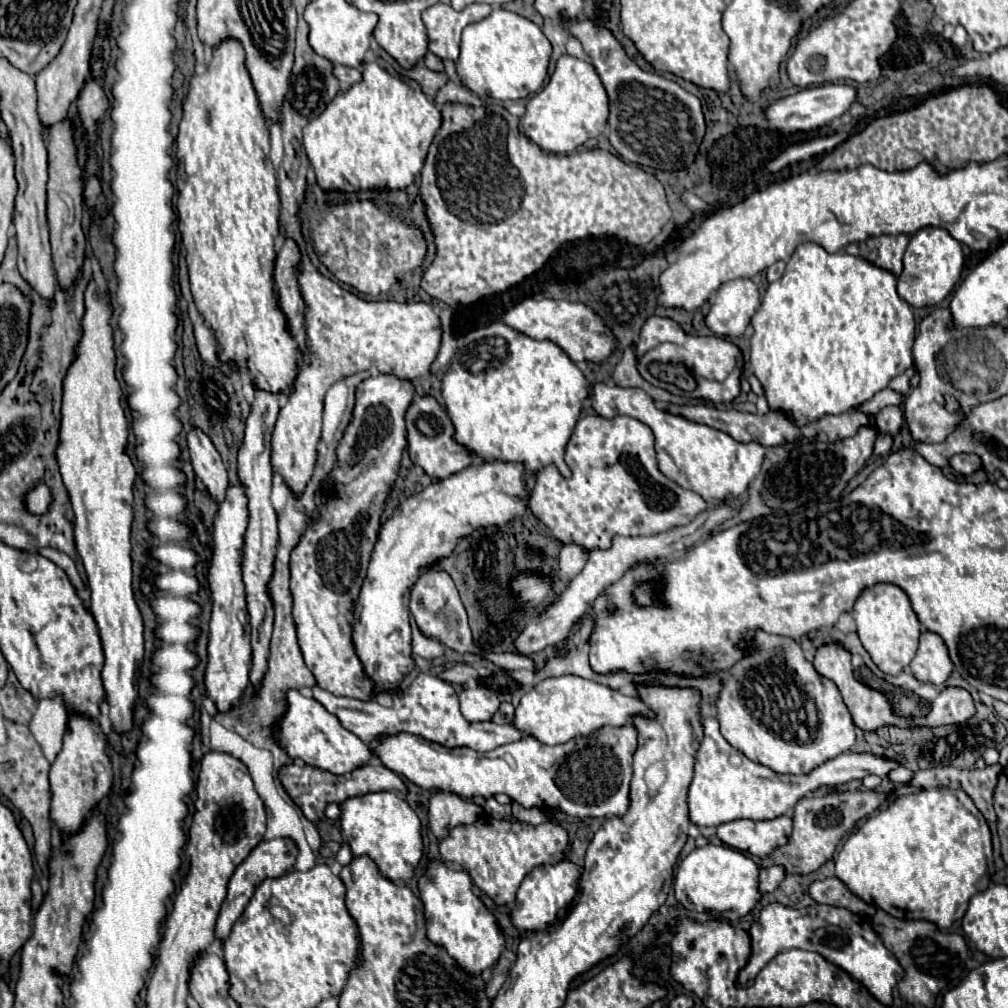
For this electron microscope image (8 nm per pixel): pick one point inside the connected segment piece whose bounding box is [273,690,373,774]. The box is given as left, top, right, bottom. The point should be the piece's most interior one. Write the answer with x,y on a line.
306,730

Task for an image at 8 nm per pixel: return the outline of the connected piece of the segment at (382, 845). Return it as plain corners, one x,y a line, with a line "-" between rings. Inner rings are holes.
369,792
347,798
339,804
339,828
353,856
371,856
381,874
389,880
409,880
423,856
421,824
417,814
397,792

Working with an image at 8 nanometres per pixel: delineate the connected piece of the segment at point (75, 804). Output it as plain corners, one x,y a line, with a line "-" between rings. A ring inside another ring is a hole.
71,712
67,730
63,736
63,748
51,764
51,820
57,822
63,834
73,834
81,828
87,814
111,788
111,760
105,752
107,736
101,730
97,718
87,718
79,712

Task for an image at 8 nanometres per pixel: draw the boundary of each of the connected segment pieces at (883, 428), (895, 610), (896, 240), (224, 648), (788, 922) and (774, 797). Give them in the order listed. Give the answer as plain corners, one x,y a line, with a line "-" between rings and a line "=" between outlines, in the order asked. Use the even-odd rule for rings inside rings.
889,406
889,408
883,408
877,416
875,416
875,424
879,428
879,432
883,434
897,434
903,420
901,420
901,410
897,406
=
875,584
857,598
853,606
853,616
857,622
857,634
861,644
869,652
871,660
879,666
885,674
899,674
903,672
917,652
917,642
921,634
921,624
909,604
907,594
893,584
=
907,234
867,238
863,242
857,242
857,256
861,256
861,258
869,260
871,264
899,276
903,270
901,260
903,260
903,252
905,252
907,244
909,244
=
241,482
229,484
225,500
213,522
213,554
209,562
207,582
213,598
211,624
209,624
209,660
205,668
205,686
217,710
227,710
239,702
243,688
249,684
251,670
251,640
249,640
249,612
245,608
245,584
241,580
241,556
245,544
245,528
249,524
249,498
=
771,902
761,910
759,920
753,922
749,932
751,932
749,936
751,936
753,952
751,952
747,966
739,972
737,980
741,986
747,986
749,980
755,980
757,972
765,968
765,964
769,964
769,960
773,960
779,952
785,952
791,948
819,952
823,958
827,958
829,962
849,972
853,980
865,984
865,988
869,988
869,992
881,1004
891,1004
893,986
903,978
901,964
883,946
883,942
873,930
869,920
844,908
816,903
804,909
795,909
783,906
779,902
-
803,912
817,913
816,916
811,916
=
715,716
703,718
701,726
705,736
695,754
695,776
689,786
689,818
695,826
719,826
739,818
773,820
787,814
787,810
793,808
797,800
813,794
819,786
837,786
849,780
863,780
869,774
885,778
891,770
901,766
897,760
877,756
873,752
845,752
833,760
827,760
809,774
775,774
773,770
749,760
739,750
735,750
721,736
719,720

